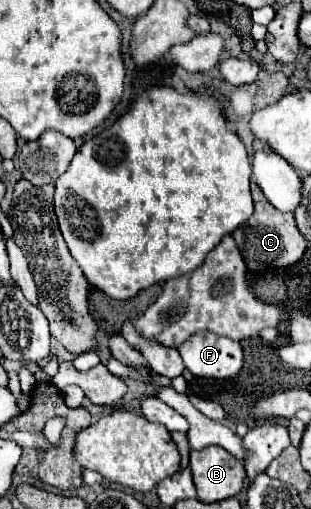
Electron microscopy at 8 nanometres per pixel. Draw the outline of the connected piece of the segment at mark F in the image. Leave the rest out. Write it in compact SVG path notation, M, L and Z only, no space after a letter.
M194 332L178 352L186 370L198 378L236 376L244 358L240 342L214 332Z

